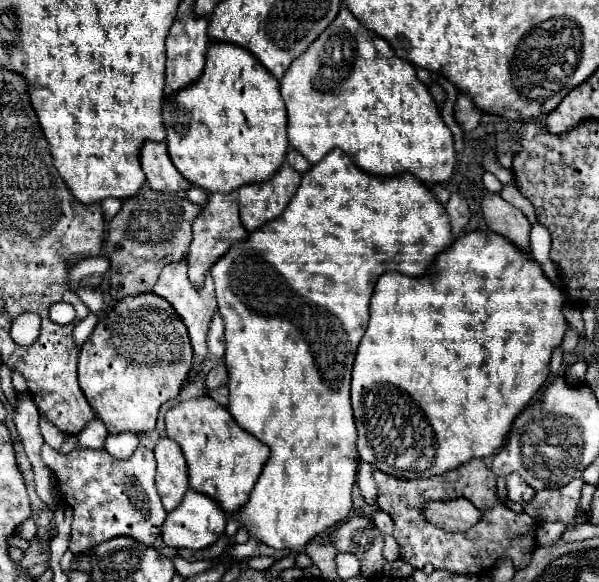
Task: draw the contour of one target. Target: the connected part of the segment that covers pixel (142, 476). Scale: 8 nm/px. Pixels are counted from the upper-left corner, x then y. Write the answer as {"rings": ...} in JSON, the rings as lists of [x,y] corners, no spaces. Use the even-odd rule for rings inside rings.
{"rings":[[[48,445],[42,447],[40,455],[42,461],[54,471],[60,493],[74,511],[70,539],[72,553],[82,553],[116,535],[128,535],[144,545],[154,545],[166,511],[156,493],[156,461],[150,449],[140,445],[126,461],[114,459],[104,449],[74,449],[68,455],[60,455]]]}

